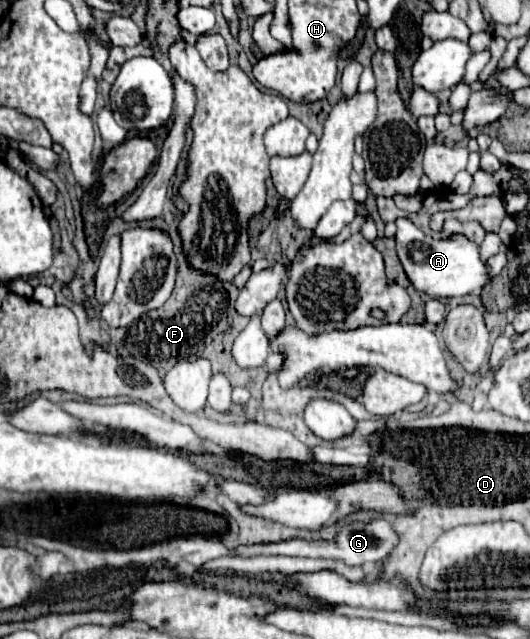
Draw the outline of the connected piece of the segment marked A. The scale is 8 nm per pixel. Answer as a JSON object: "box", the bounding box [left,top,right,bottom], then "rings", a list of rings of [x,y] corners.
{"box":[397,219,491,297],"rings":[[[397,219],[397,255],[399,261],[417,291],[429,297],[463,297],[467,293],[479,293],[489,281],[491,271],[487,261],[481,259],[481,245],[467,239],[461,233],[453,233],[449,239],[435,239],[425,235],[409,219]]]}

